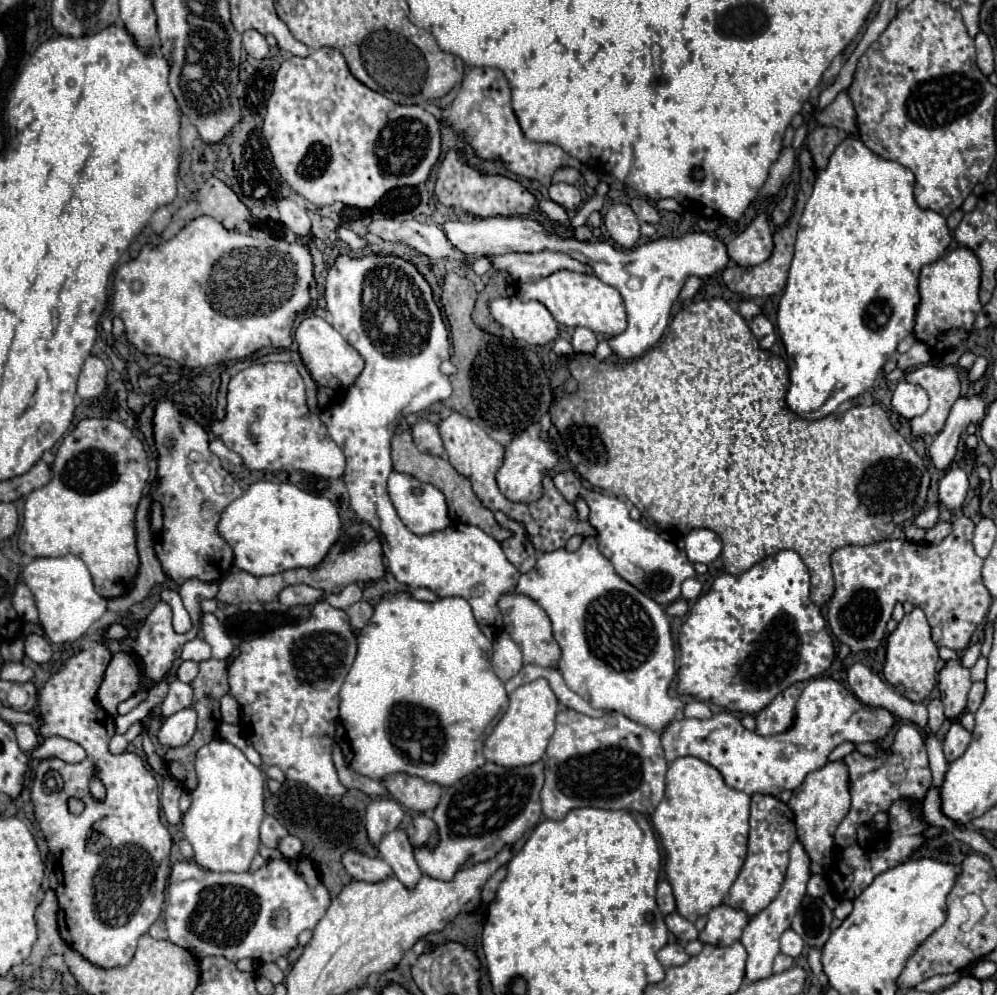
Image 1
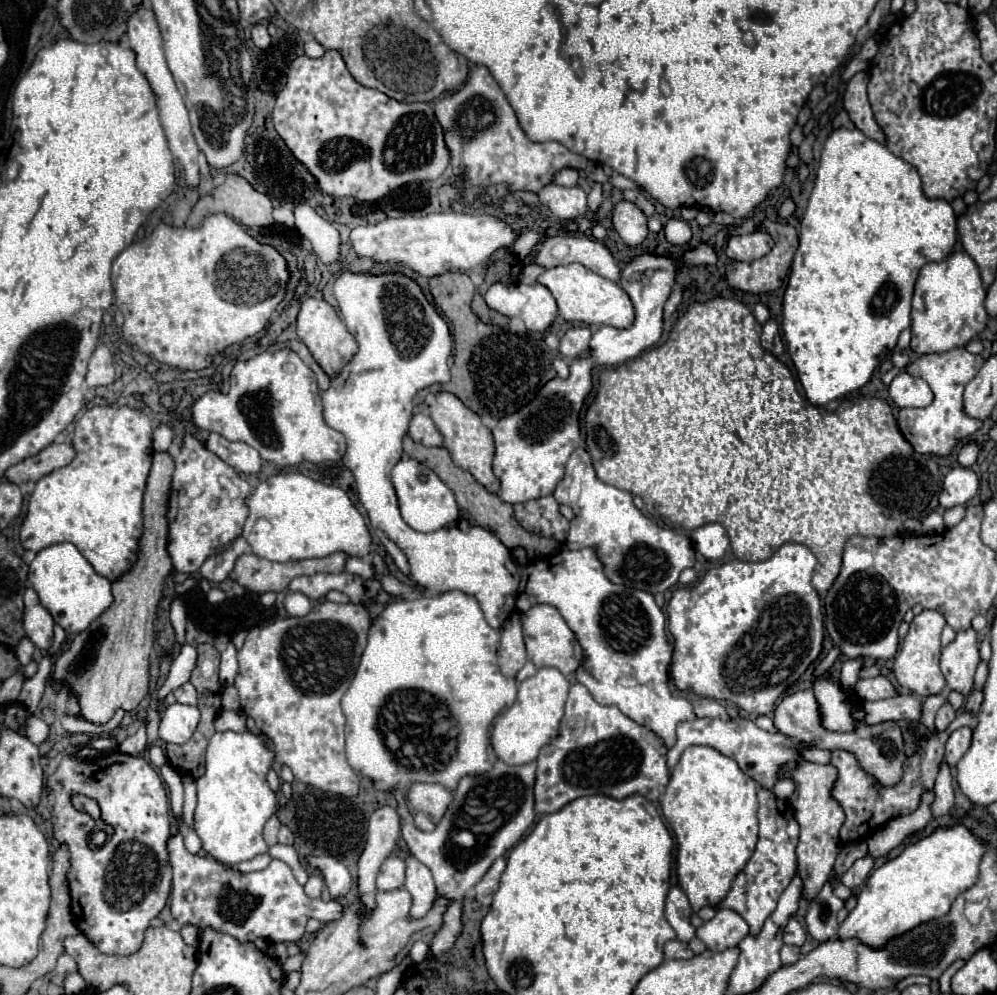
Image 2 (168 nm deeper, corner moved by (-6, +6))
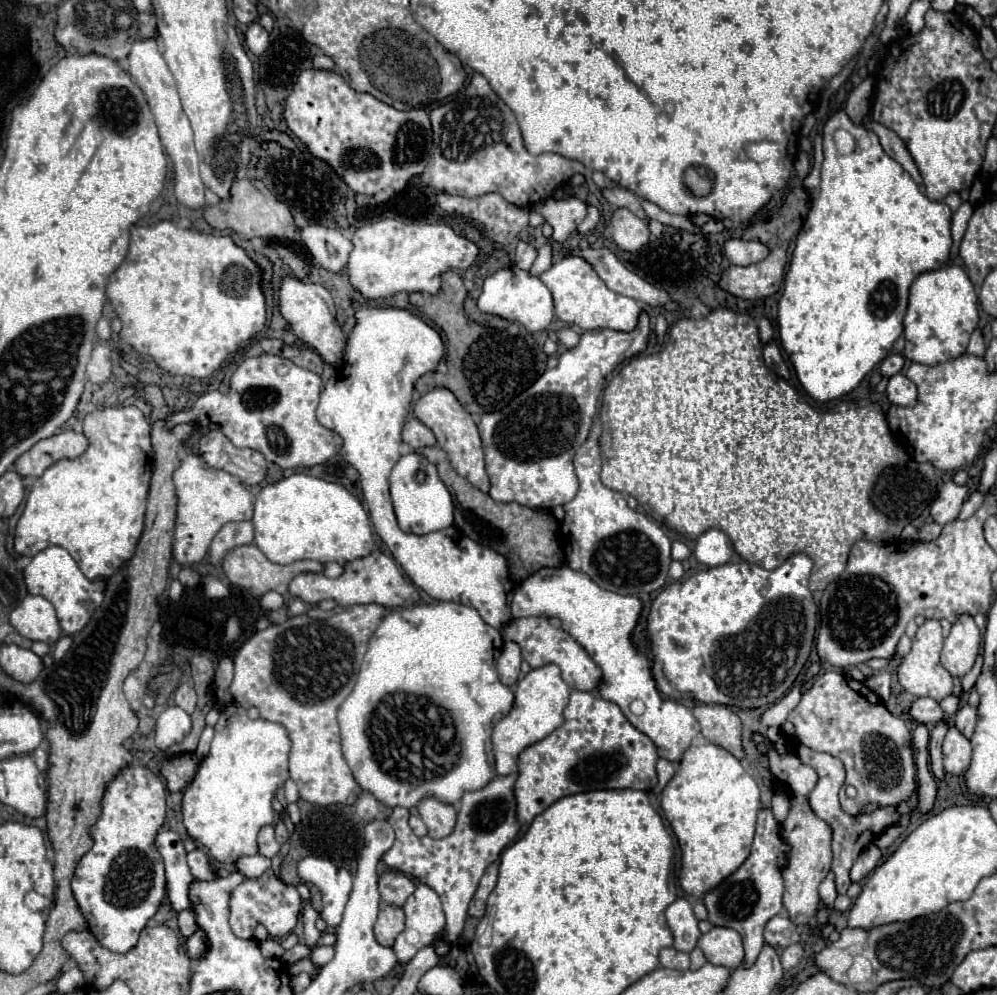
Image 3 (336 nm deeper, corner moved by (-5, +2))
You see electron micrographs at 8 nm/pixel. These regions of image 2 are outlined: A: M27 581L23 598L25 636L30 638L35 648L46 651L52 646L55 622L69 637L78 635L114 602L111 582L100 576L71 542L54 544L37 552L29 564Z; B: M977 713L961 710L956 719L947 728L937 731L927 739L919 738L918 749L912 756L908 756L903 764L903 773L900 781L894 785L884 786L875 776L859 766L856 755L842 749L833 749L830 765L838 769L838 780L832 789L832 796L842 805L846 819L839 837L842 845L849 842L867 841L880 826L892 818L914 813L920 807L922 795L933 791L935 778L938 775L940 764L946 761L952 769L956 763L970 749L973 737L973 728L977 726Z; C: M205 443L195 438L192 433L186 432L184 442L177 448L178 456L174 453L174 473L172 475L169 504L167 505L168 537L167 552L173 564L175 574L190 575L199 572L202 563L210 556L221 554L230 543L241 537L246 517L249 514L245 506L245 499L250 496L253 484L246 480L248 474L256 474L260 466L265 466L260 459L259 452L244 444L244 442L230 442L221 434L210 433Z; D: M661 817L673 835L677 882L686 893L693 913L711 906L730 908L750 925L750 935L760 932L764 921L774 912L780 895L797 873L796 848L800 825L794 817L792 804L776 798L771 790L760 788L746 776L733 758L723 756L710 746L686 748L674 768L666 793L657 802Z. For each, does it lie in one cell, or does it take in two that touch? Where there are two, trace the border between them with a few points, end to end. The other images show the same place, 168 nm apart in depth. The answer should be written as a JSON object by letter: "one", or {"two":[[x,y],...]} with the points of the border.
{"A":{"two":[[28,586],[35,592],[39,602],[50,614],[54,622]]},"B":{"two":[[972,729],[969,726],[960,726],[947,738],[943,756],[945,760]]},"C":{"two":[[205,443],[211,451],[246,476]]},"D":{"two":[[760,788],[756,792],[758,833],[755,847],[717,908]]}}

